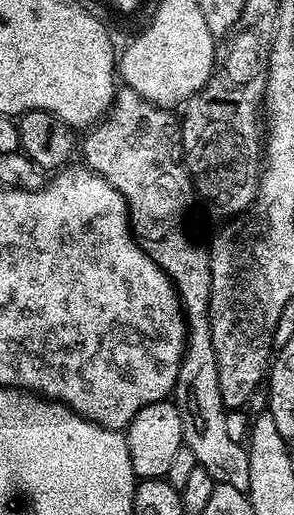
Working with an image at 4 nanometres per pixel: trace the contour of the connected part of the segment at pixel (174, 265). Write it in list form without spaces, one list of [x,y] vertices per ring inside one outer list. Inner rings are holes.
[[[126,86],[115,93],[115,101],[106,116],[94,125],[82,137],[82,163],[91,168],[105,182],[109,182],[123,196],[127,204],[127,214],[131,222],[131,231],[139,241],[143,252],[171,278],[175,291],[179,293],[179,303],[183,306],[183,315],[187,321],[187,349],[183,351],[181,366],[177,370],[177,382],[173,393],[173,403],[181,414],[181,430],[183,443],[193,450],[198,467],[205,469],[216,484],[233,486],[233,490],[247,492],[249,486],[248,449],[238,444],[231,437],[231,428],[227,425],[229,410],[221,402],[221,382],[217,382],[217,354],[213,350],[213,338],[207,311],[209,310],[209,294],[211,293],[211,254],[206,243],[195,237],[195,228],[191,225],[191,203],[197,197],[191,178],[187,174],[187,166],[183,162],[183,129],[181,120],[174,111],[160,108],[158,104],[150,104],[141,94]]]

